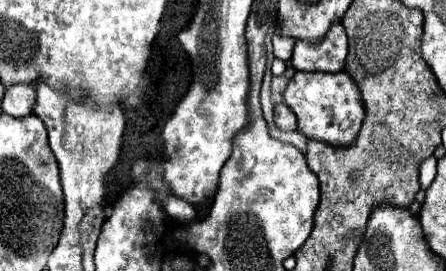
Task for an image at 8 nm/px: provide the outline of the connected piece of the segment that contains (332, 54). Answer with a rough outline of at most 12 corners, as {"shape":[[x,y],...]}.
{"shape":[[334,23],[320,43],[298,41],[296,71],[344,71],[348,41]]}

